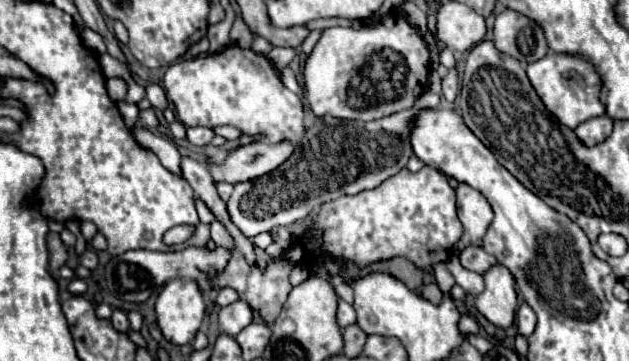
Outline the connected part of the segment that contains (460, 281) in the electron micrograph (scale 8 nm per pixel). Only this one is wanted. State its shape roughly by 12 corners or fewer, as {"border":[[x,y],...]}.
{"border":[[457,257],[447,261],[457,285],[477,295],[485,287],[479,273],[465,269]]}

